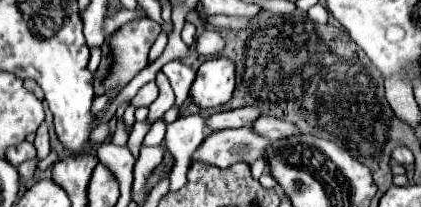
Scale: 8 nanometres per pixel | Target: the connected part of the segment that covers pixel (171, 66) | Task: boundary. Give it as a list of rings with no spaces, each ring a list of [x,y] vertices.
[[[174,59],[170,63],[166,63],[162,67],[162,71],[166,73],[166,77],[170,79],[172,83],[172,89],[176,93],[176,103],[174,103],[174,109],[182,109],[184,101],[189,97],[190,87],[192,87],[192,81],[196,77],[196,71],[186,67],[182,61]]]

